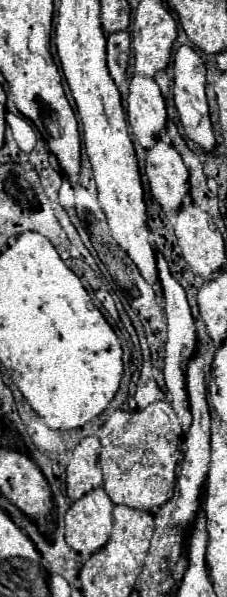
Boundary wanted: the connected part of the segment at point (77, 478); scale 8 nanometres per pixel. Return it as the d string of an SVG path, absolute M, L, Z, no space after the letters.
M88 436L76 446L66 474L66 492L72 500L82 498L90 490L102 488L104 476L98 466L98 456L100 440L96 436Z

